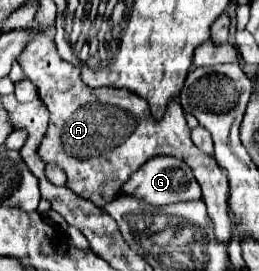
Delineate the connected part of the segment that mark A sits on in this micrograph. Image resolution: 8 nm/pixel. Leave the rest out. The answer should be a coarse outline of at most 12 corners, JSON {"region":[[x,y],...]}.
{"region":[[48,35],[18,63],[50,111],[40,145],[102,207],[156,155],[182,159],[230,241],[228,179],[178,101],[80,81]]}

